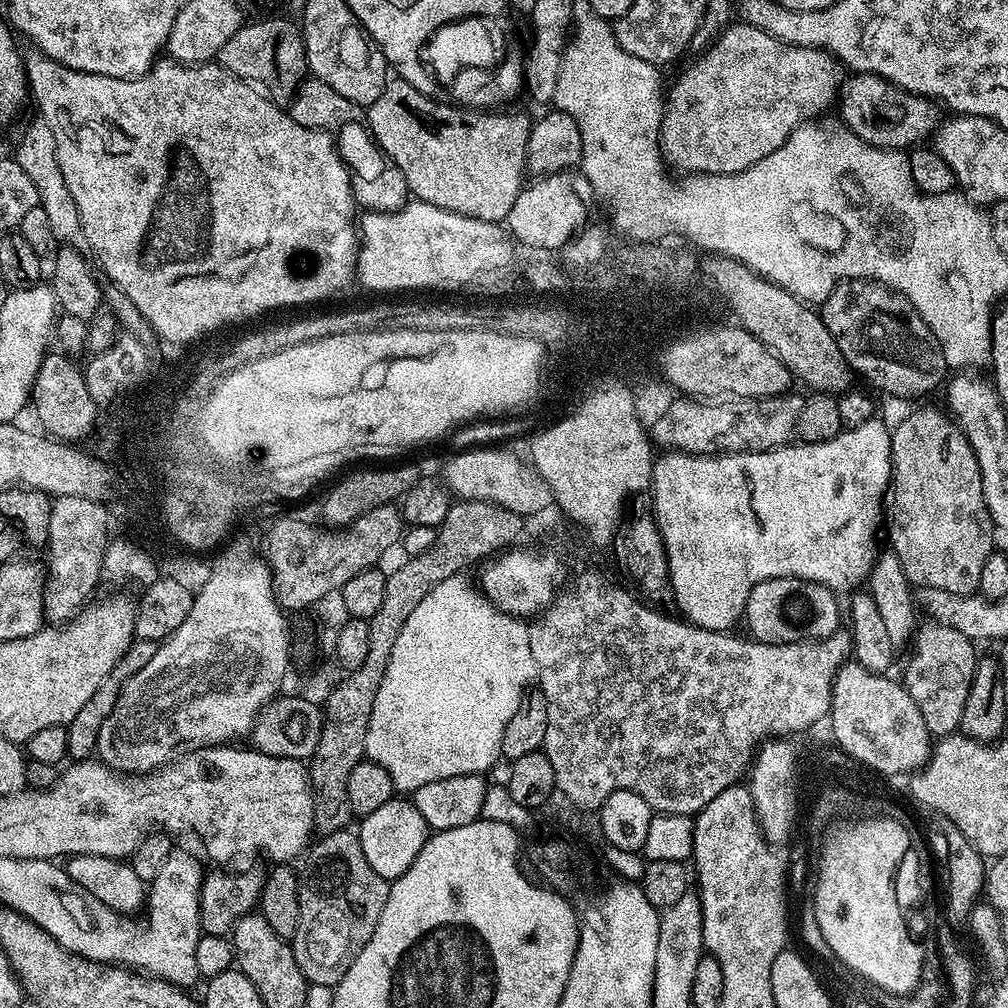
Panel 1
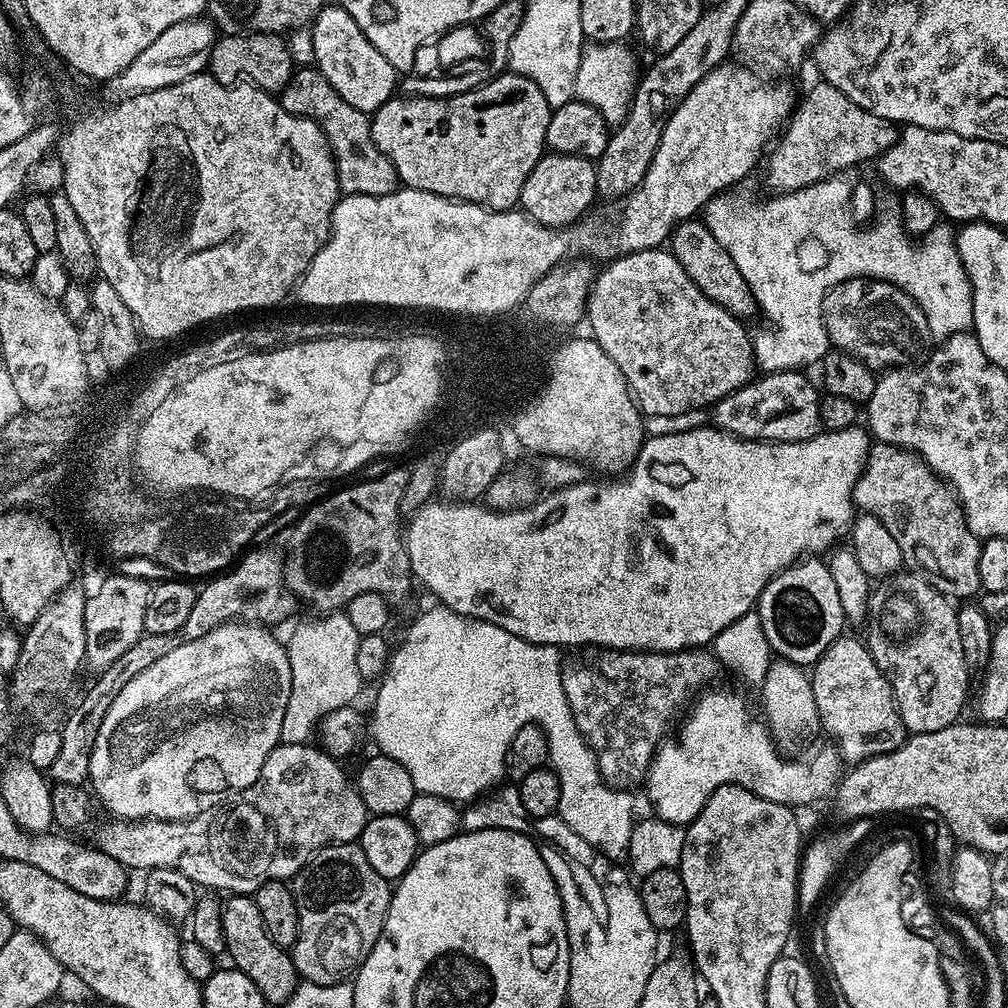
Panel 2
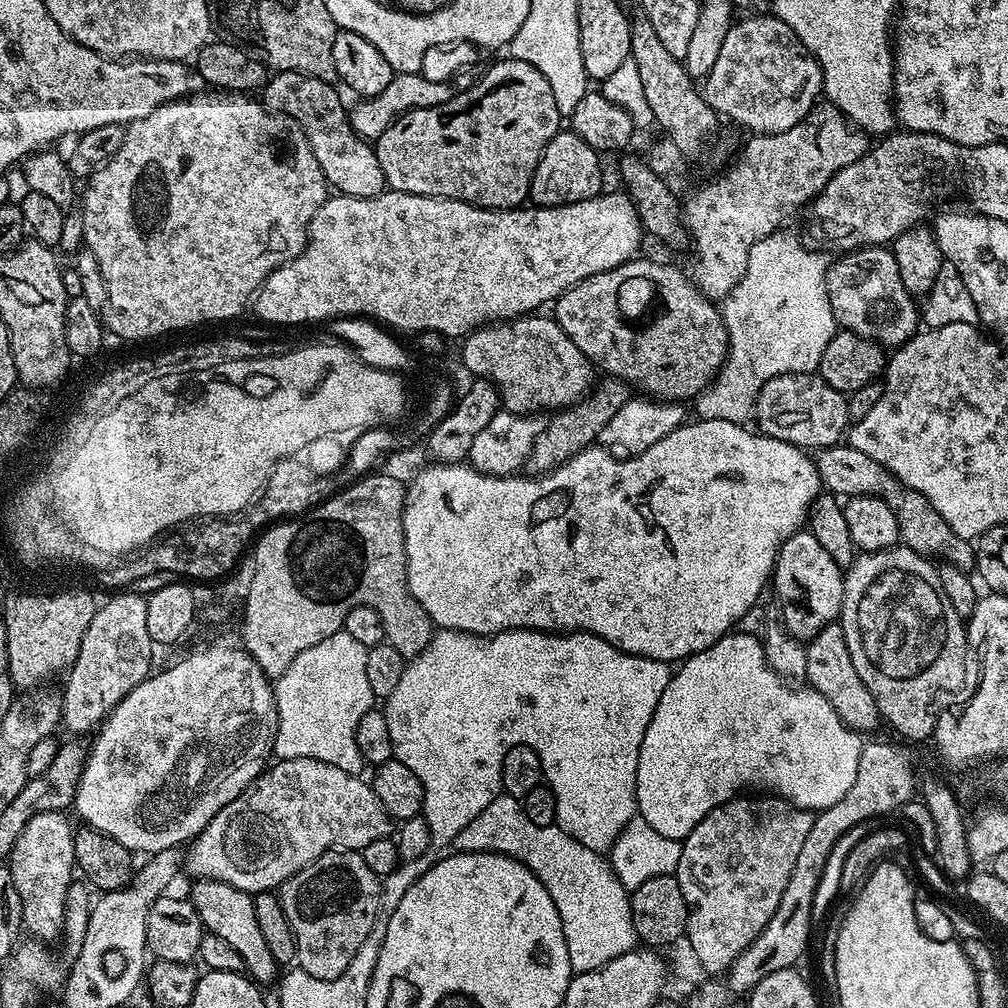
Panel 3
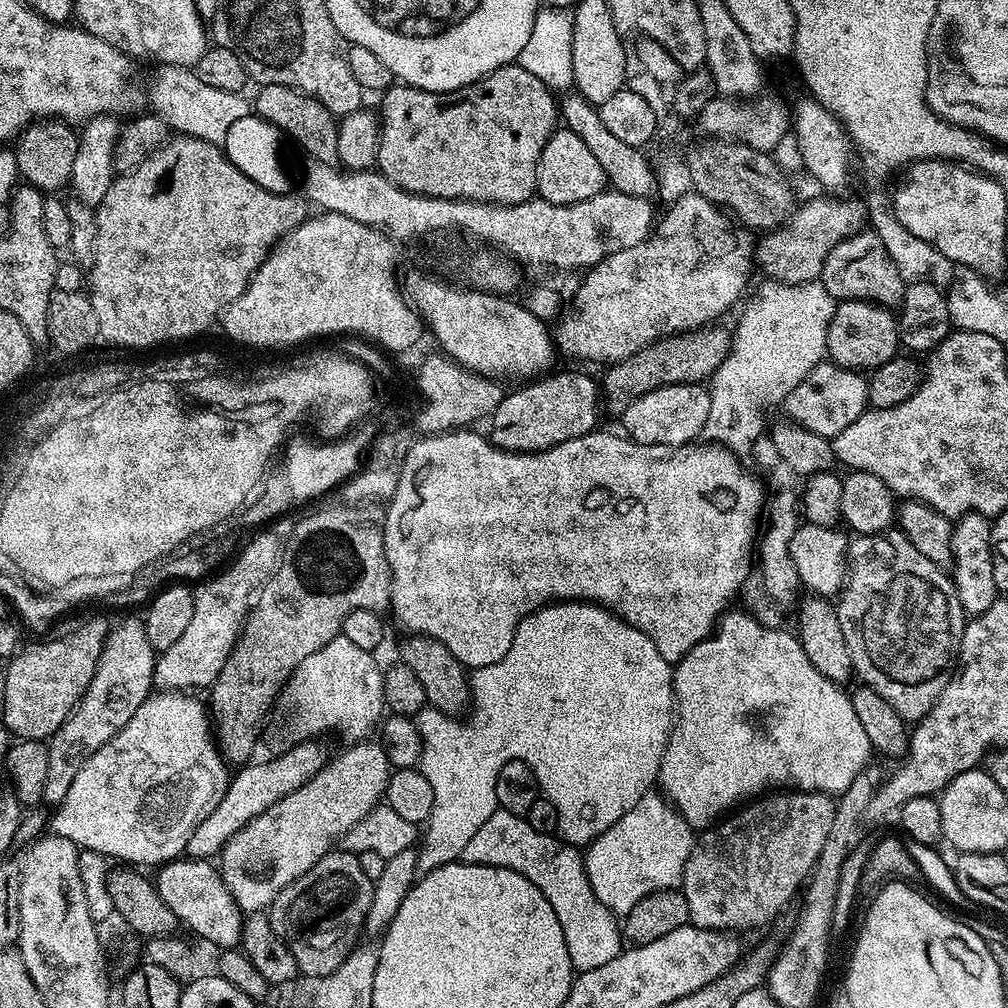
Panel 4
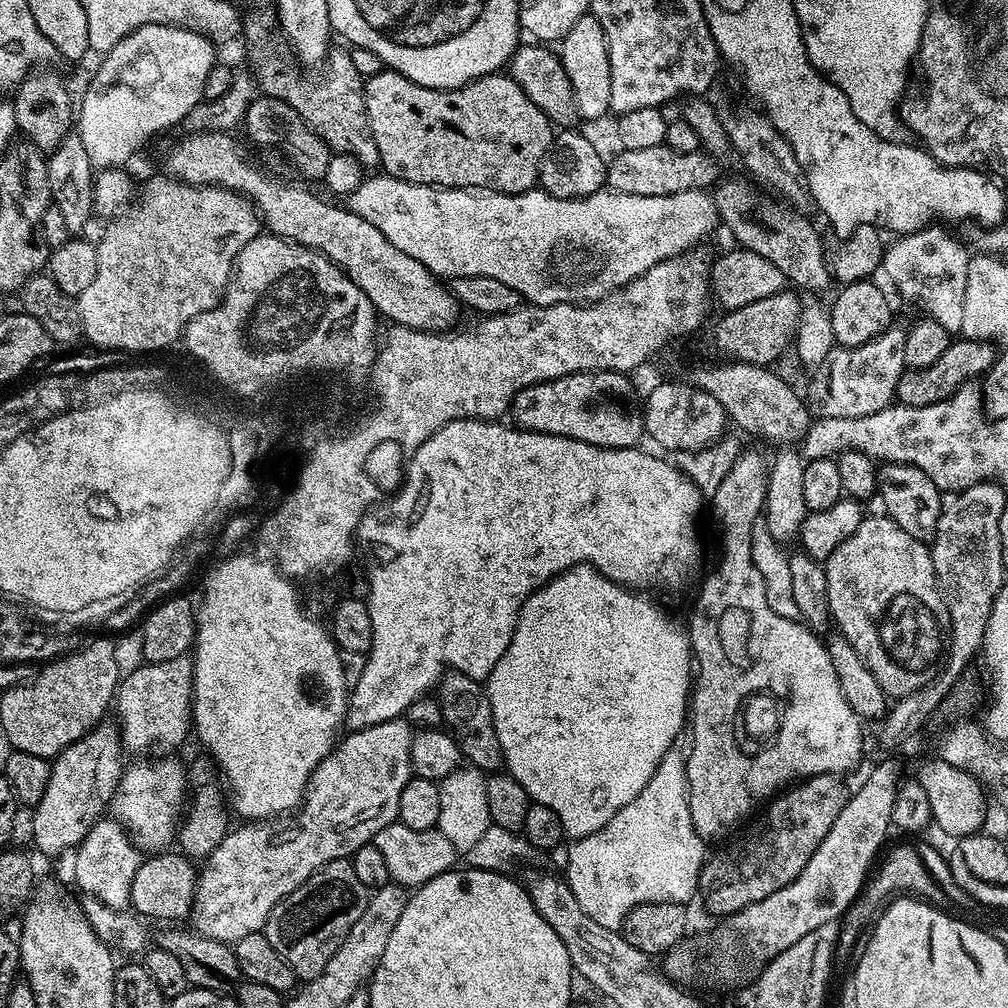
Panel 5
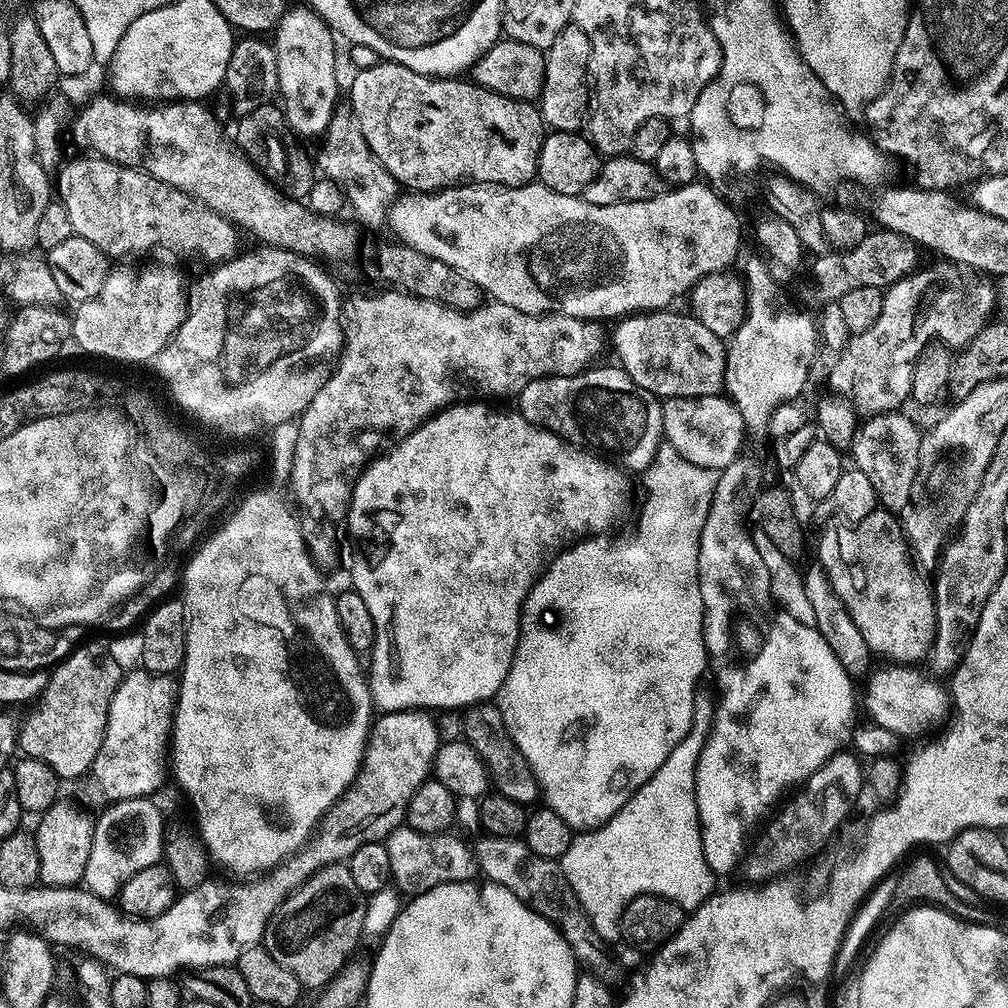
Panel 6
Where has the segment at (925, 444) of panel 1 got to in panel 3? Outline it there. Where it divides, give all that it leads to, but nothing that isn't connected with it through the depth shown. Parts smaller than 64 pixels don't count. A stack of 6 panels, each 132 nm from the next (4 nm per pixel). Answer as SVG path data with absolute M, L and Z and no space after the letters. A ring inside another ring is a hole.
M833 446L822 448L815 453L816 469L820 475L821 485L837 498L854 496L880 496L894 510L900 527L900 540L907 547L919 552L921 556L935 558L937 561L953 564L955 568L971 569L976 563L973 545L962 539L950 526L946 526L946 518L930 506L930 502L922 494L904 487L874 458L866 458L862 450L854 450L851 446Z

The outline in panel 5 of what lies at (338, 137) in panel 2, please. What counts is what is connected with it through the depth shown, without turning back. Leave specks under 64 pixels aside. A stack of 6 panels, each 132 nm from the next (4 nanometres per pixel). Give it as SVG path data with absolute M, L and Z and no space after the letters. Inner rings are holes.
M257 95L252 105L246 110L242 121L243 128L245 134L254 143L261 144L264 148L277 148L278 151L284 152L285 158L302 175L309 176L316 182L323 181L326 166L330 166L330 158L334 153L328 147L328 143L300 117L298 110L294 110L294 106L286 106L286 102L273 96Z

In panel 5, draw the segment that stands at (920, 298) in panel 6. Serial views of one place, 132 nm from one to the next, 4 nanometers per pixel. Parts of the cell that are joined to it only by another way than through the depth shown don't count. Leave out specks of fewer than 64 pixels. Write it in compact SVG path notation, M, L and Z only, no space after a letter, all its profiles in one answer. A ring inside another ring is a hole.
M893 326L887 328L878 338L866 342L857 348L841 348L835 346L828 357L815 369L816 377L806 392L806 400L813 409L817 408L820 416L830 418L862 418L866 414L874 414L878 410L889 407L896 400L896 387L900 381L900 375L906 371L904 363L904 338L906 332L902 327Z

